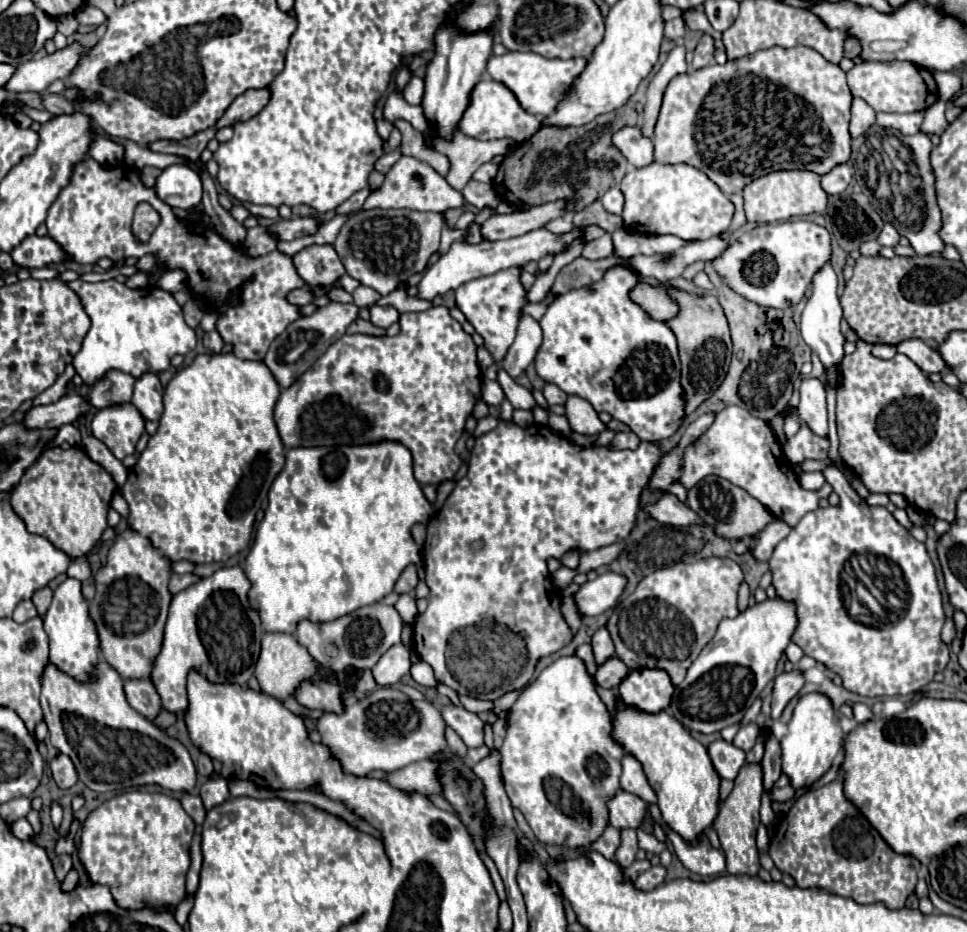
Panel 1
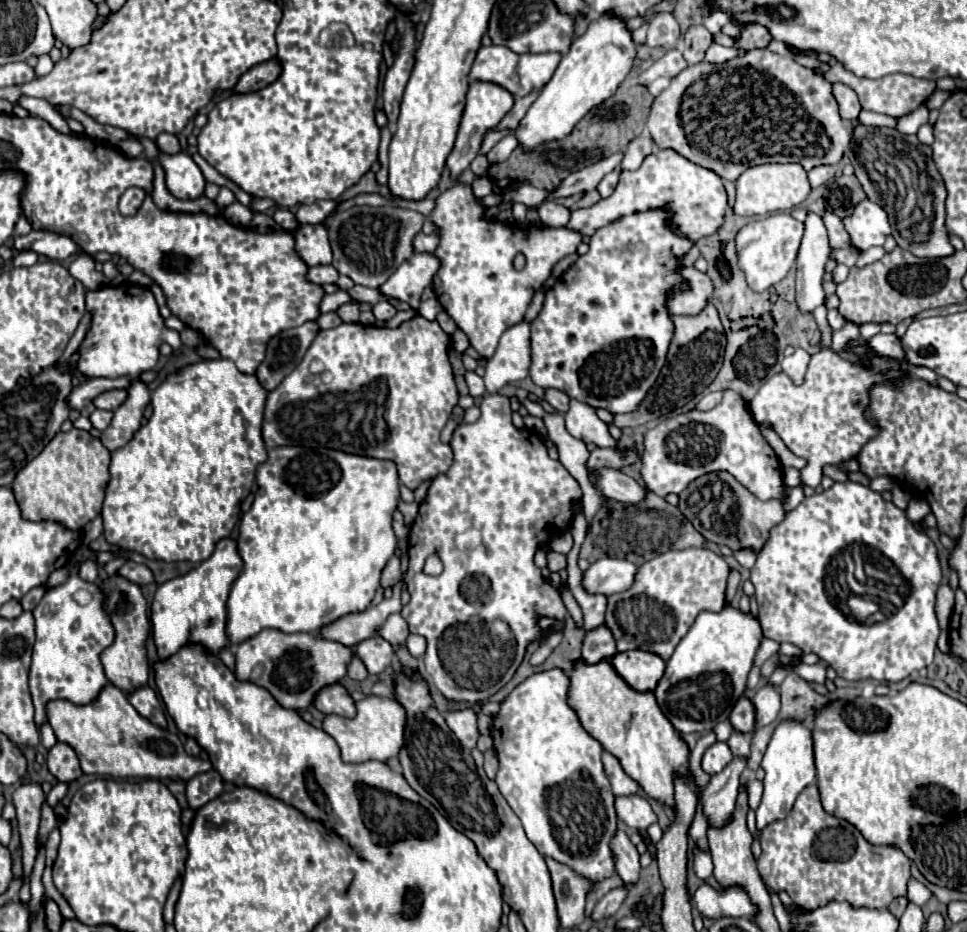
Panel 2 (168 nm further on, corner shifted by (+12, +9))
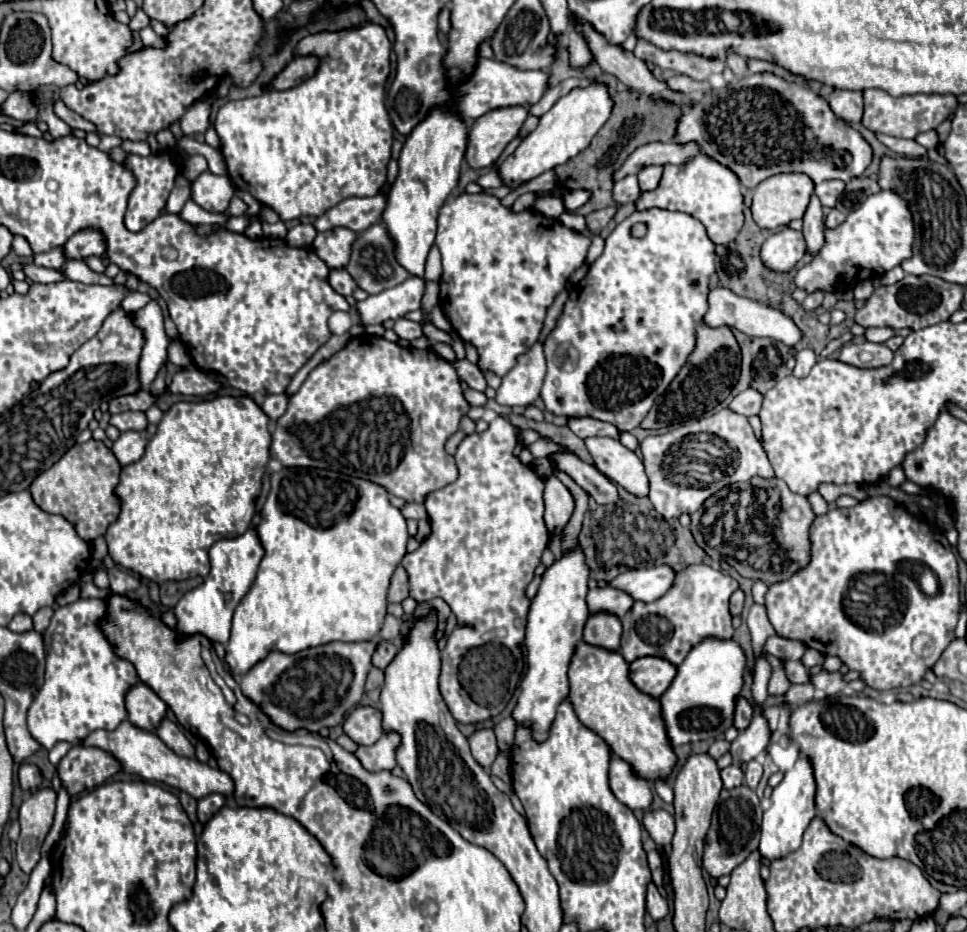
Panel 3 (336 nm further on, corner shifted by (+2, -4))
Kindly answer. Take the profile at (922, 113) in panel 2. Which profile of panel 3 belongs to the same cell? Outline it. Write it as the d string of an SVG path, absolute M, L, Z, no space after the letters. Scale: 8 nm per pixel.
M878 134L878 138L882 144L886 144L896 154L904 154L904 156L924 156L926 154L926 148L920 146L916 140L906 140L906 138L896 138L896 136L886 136L886 134Z

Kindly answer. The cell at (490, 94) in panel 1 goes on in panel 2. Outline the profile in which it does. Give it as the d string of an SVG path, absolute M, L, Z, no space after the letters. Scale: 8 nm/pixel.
M482 81L470 83L468 95L466 95L466 109L464 109L464 115L462 115L458 137L456 137L454 149L452 149L452 153L448 155L448 161L446 161L452 177L460 177L460 173L470 167L472 159L480 151L480 143L484 141L484 135L500 123L500 119L512 109L512 105L514 105L514 97L508 91L504 91L504 87L496 87L494 83L482 83Z

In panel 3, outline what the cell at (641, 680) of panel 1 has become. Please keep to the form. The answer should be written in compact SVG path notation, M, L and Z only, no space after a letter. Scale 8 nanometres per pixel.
M644 656L630 664L630 680L640 692L652 698L660 698L672 684L674 676L676 676L676 666L664 658Z

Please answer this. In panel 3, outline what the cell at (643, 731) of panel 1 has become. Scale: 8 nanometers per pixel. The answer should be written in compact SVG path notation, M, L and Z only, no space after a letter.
M586 642L578 644L574 650L570 670L570 696L578 720L596 732L624 762L630 764L632 772L648 782L664 780L668 782L674 766L676 752L670 744L666 724L662 718L660 702L644 692L640 692L628 678L628 664L622 660L620 652L606 652L594 648Z

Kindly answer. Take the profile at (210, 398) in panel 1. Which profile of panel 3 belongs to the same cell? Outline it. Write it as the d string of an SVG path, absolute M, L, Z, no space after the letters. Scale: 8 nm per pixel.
M216 396L202 402L176 402L164 414L146 454L122 468L116 494L122 500L120 516L106 532L108 554L128 570L158 584L208 576L208 550L218 540L242 536L252 522L254 504L262 490L262 476L270 460L270 418L250 396Z

